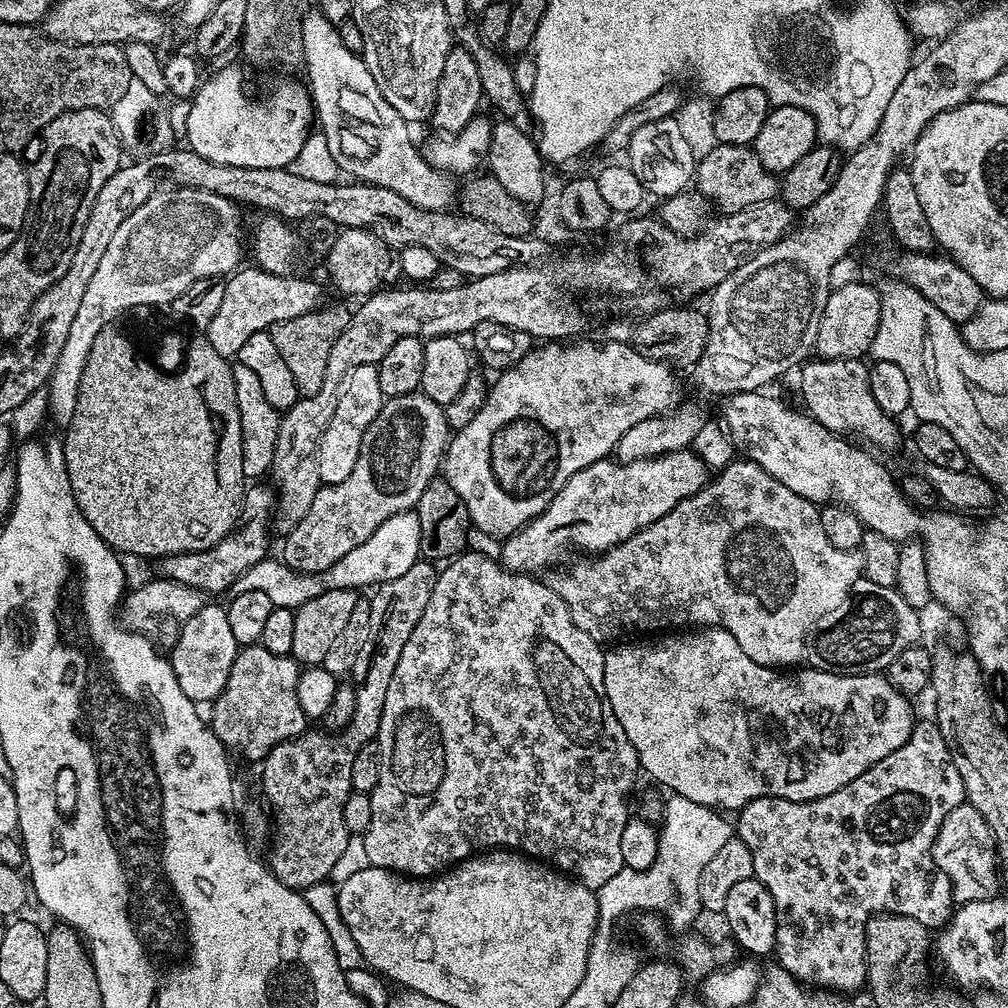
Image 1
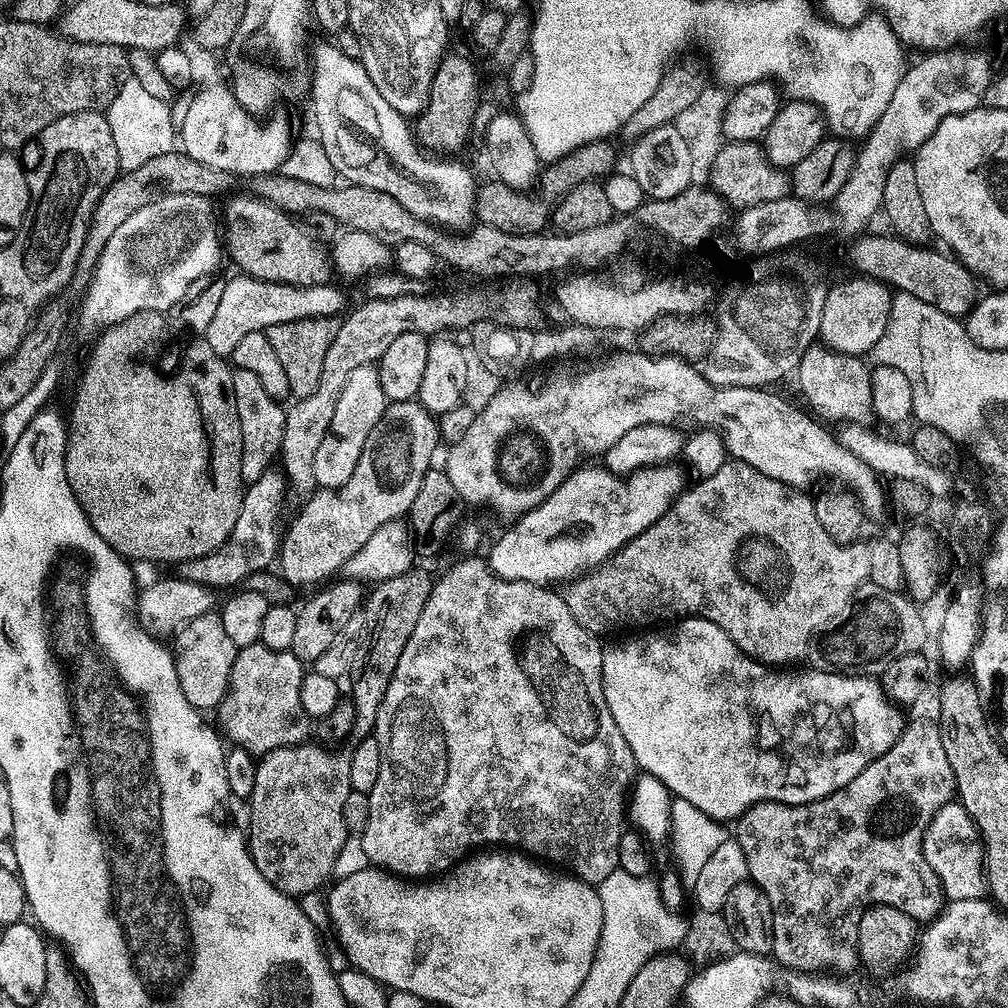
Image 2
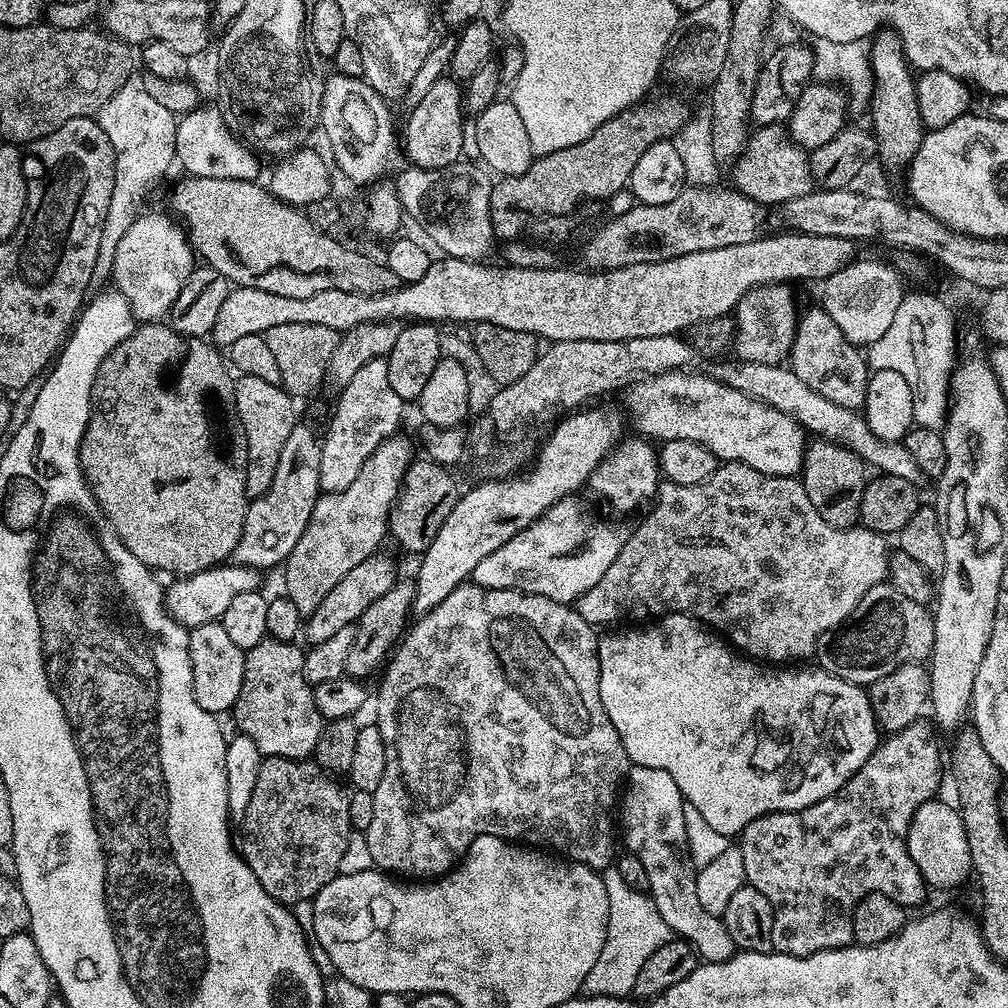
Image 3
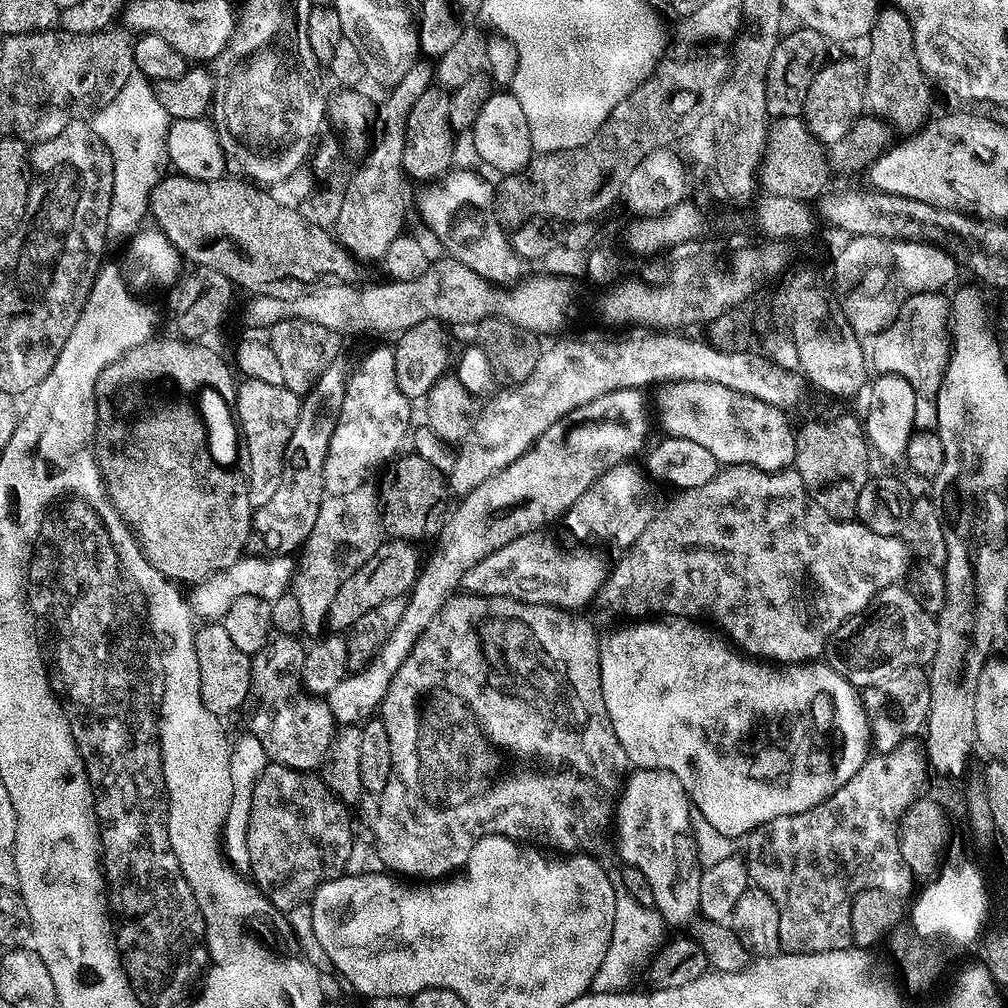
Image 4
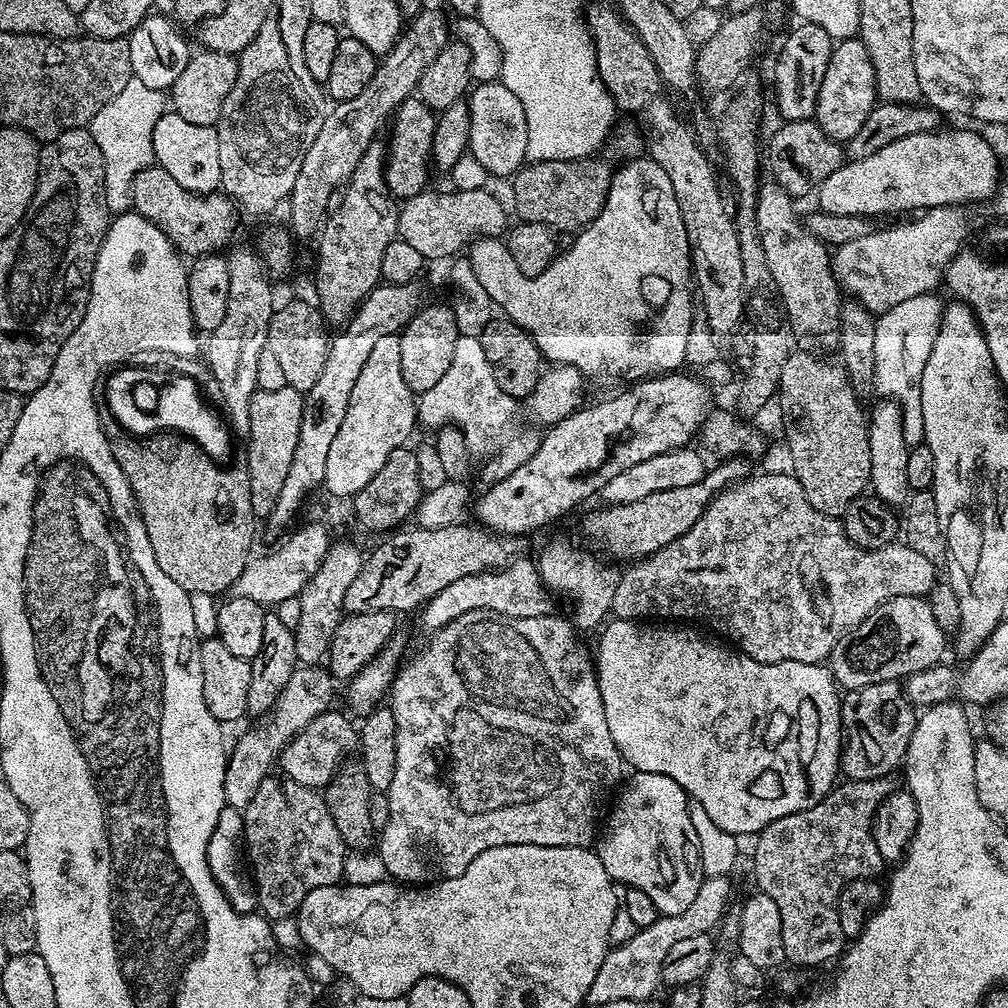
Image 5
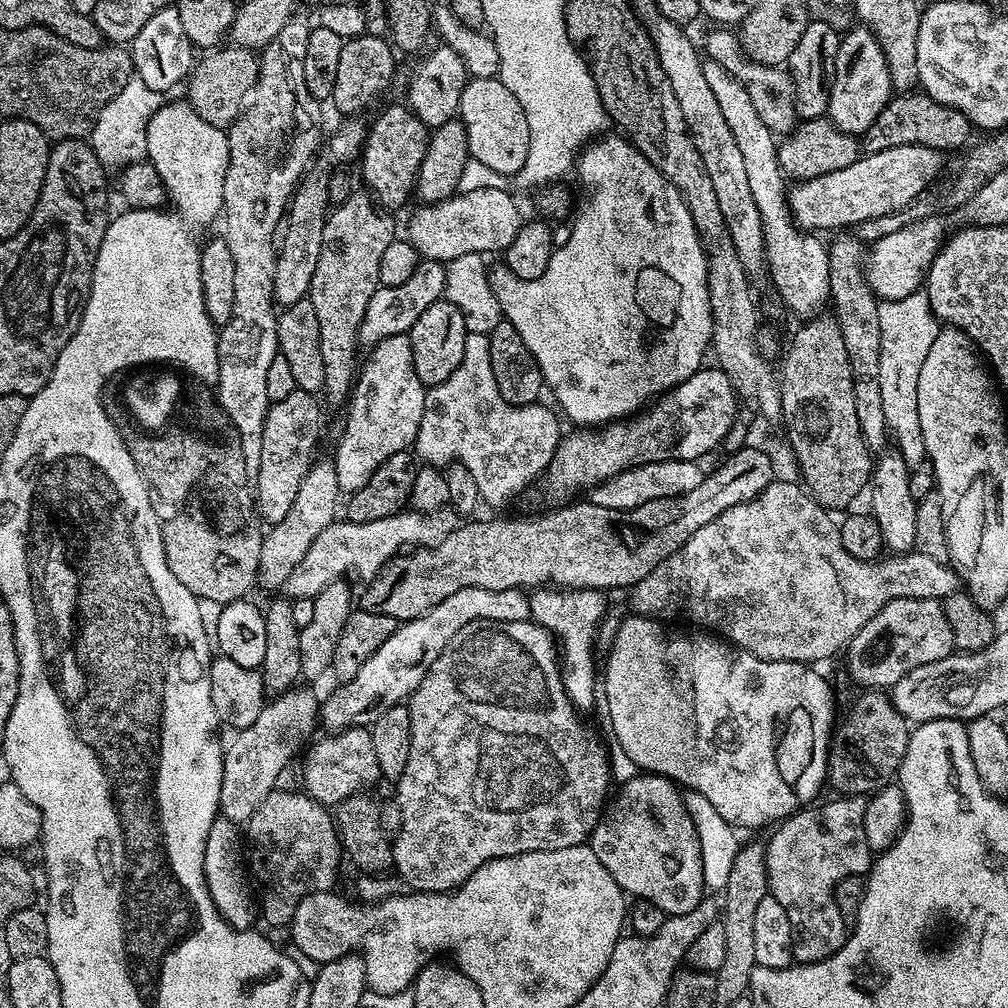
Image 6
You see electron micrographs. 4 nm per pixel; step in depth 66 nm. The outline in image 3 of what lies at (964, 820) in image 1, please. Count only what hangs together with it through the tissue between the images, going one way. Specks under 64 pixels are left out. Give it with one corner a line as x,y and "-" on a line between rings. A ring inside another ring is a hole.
940,798
927,800
912,819
908,827
908,853
924,875
924,883
932,888
956,888
964,879
973,875
970,846
966,838
964,823
959,811
948,804
943,804

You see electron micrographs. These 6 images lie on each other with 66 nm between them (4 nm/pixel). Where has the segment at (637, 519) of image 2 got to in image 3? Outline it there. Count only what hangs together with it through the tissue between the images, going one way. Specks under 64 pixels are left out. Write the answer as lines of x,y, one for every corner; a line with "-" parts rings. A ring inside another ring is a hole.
565,498
546,509
528,528
514,534
505,545
499,546
492,554
487,554
474,568
470,580
483,588
514,588
572,606
582,594
586,594
586,590
590,590
590,586
600,581
606,570
610,570
610,562
618,558
625,539
625,533
622,534
614,525
599,520
594,513
587,512
576,498

